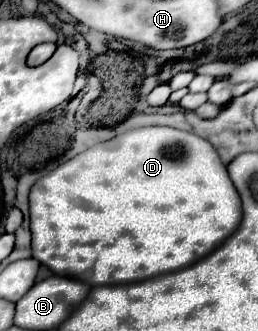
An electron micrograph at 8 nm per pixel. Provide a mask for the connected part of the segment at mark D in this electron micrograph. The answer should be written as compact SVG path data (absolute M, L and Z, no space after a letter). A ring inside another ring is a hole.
M139 127L111 141L97 143L43 175L31 187L29 213L33 259L49 267L55 275L81 279L89 285L113 285L145 281L203 259L239 227L241 201L225 165L209 141L173 127ZM215 189L227 189L227 221L191 221L191 201L211 201ZM123 207L135 215L123 215Z

